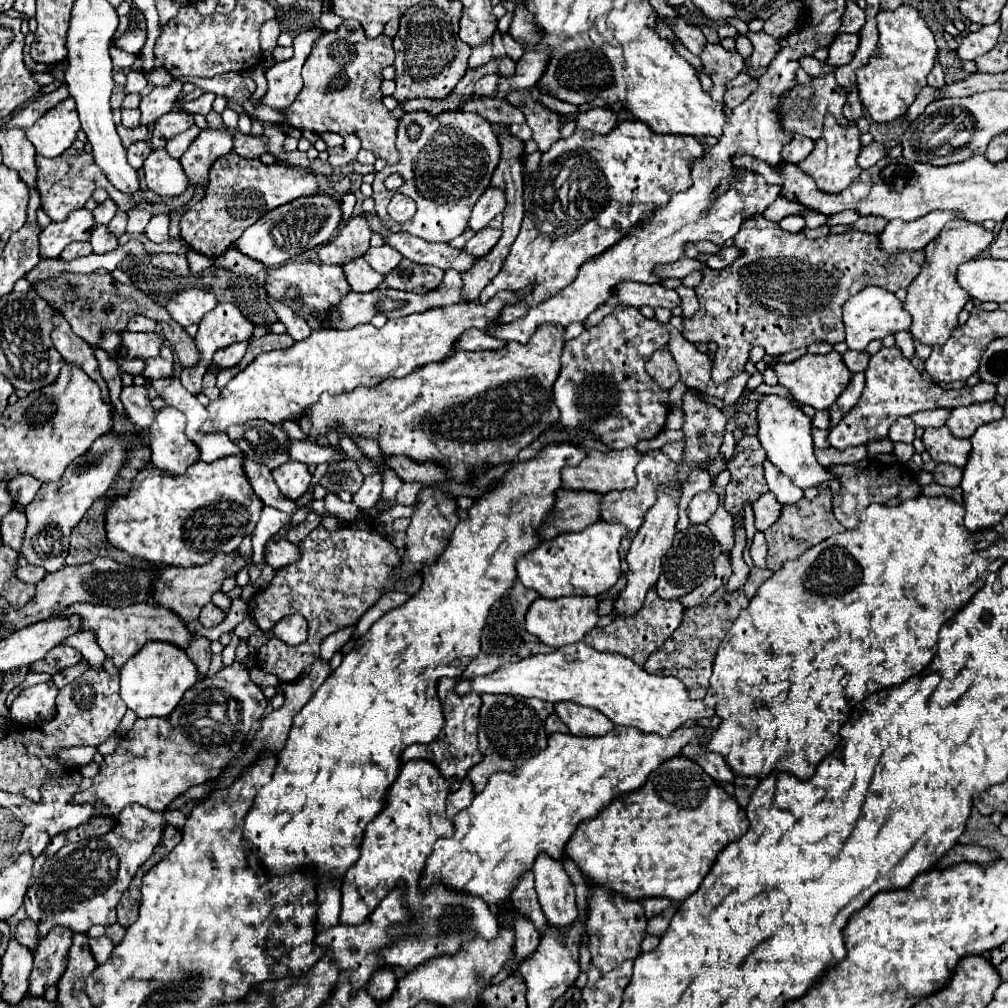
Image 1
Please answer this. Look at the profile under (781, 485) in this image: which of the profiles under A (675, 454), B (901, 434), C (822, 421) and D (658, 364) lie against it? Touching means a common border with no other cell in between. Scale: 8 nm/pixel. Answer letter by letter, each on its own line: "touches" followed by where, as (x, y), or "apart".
A: apart
B: apart
C: apart
D: apart

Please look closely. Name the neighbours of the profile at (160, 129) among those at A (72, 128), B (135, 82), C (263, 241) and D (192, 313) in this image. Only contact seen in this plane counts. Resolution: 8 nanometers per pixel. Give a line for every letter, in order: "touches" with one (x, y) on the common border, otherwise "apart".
A: apart
B: apart
C: apart
D: apart

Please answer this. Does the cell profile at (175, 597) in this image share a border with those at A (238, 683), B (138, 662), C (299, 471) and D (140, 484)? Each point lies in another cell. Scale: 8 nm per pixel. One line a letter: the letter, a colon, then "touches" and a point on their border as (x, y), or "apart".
A: apart
B: apart
C: apart
D: touches (198, 565)

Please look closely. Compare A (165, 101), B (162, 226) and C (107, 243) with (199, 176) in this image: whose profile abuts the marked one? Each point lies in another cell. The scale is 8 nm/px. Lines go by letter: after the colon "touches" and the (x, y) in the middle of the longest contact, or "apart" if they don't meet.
A: apart
B: apart
C: apart

